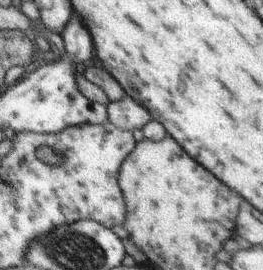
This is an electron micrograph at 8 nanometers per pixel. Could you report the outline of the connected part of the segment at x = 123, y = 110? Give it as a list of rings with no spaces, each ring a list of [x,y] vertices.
[[[127,93],[123,95],[123,99],[111,101],[106,107],[108,122],[116,124],[125,131],[133,132],[135,129],[142,129],[152,120],[151,115],[147,113],[147,108]]]

